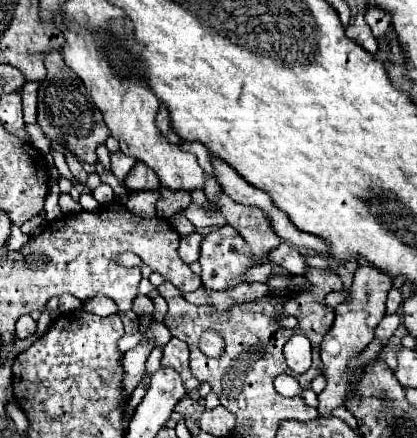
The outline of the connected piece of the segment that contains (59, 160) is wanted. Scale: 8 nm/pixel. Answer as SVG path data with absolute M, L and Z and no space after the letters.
M54 146L51 147L50 150L51 154L53 155L54 165L57 166L57 170L59 170L59 174L63 176L63 178L67 178L73 186L77 184L77 180L73 178L73 174L69 172L69 168L67 168L67 164L65 164L65 157L64 155L59 152Z

